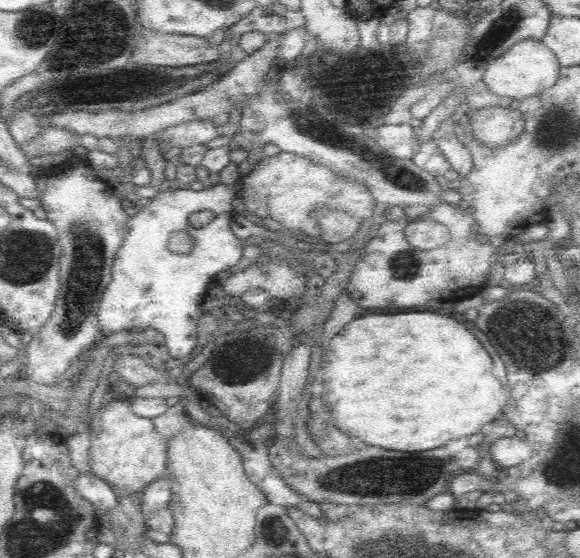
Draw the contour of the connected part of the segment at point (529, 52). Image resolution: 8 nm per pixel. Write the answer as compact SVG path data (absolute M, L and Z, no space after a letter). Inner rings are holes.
M525 39L515 43L501 57L490 63L482 79L495 95L521 100L536 97L541 91L553 87L559 77L560 67L558 57L543 44L542 40Z

